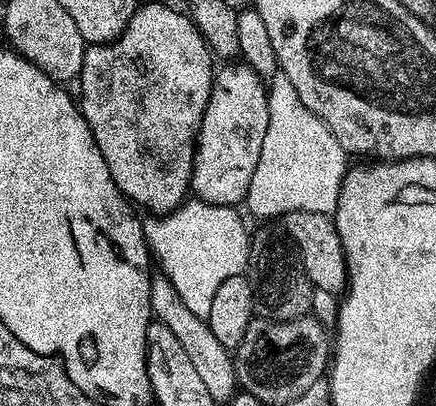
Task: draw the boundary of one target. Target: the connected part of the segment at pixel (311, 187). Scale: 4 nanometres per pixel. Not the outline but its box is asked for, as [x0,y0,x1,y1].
[248,74,348,217]

